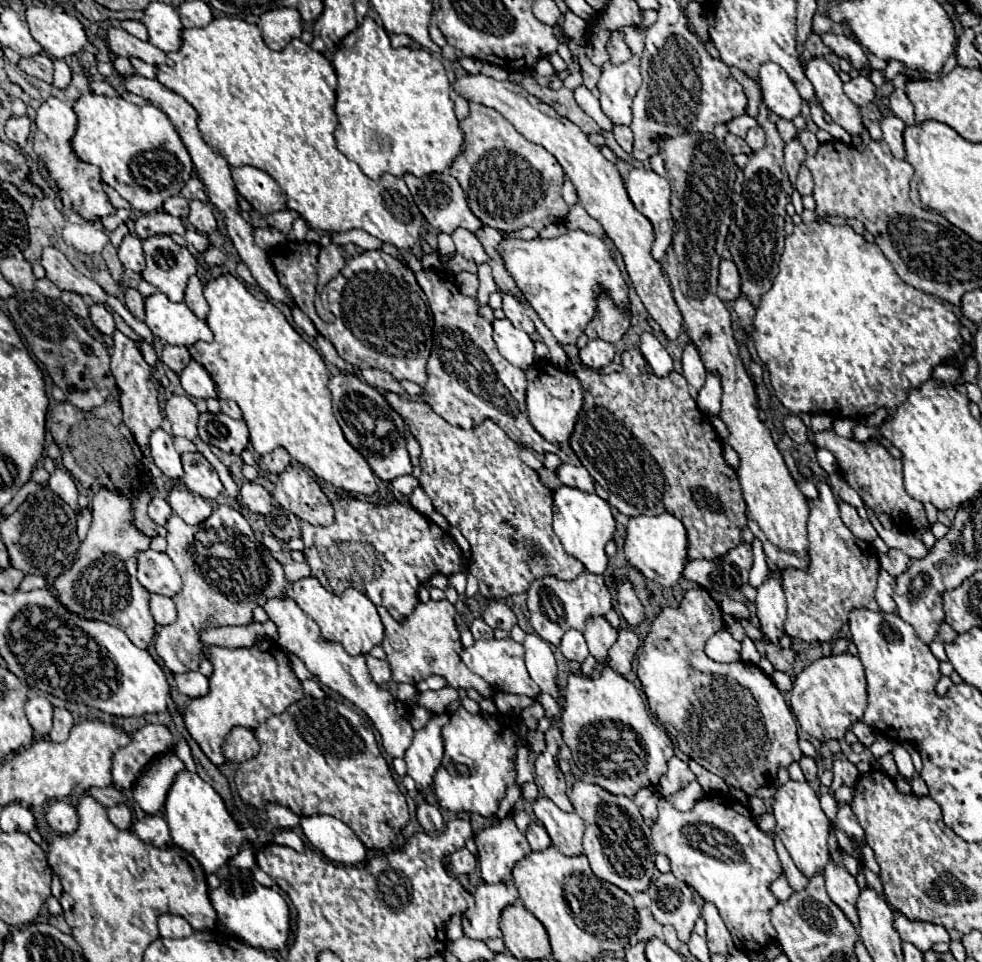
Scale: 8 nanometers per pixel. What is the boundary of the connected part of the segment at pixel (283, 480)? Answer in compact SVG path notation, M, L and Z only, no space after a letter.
M289 466L279 474L273 498L281 508L315 526L333 524L333 506L321 492L319 484L299 466Z

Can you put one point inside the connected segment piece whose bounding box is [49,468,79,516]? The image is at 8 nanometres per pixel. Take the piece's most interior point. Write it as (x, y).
(61, 483)

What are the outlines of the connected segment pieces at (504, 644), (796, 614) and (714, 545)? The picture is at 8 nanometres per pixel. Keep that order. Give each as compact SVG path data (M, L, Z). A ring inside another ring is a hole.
M507 638L507 640L477 640L471 648L463 650L461 660L465 662L465 666L475 672L477 676L481 676L485 682L493 688L511 694L525 695L535 698L540 693L540 688L531 680L527 668L525 668L525 648L523 644ZM515 654L517 654L517 662L515 662Z
M827 482L817 484L819 498L809 502L809 566L787 568L783 588L787 596L785 634L805 642L831 642L853 608L879 610L873 592L879 574L877 550L851 534L839 516L839 504Z
M637 350L623 352L623 372L603 374L581 364L575 370L585 398L569 438L569 444L587 472L609 494L609 504L625 516L657 516L663 512L679 518L689 534L689 560L715 560L741 542L741 528L747 524L745 502L737 474L723 458L723 444L707 414L703 414L687 392L687 380L671 372L665 378L645 372L645 358Z

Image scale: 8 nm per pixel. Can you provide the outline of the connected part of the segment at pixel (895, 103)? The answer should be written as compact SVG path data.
M897 74L893 78L893 92L891 92L891 110L897 118L901 118L907 126L915 124L915 116L913 116L913 104L905 92L905 82L907 76L905 74Z

